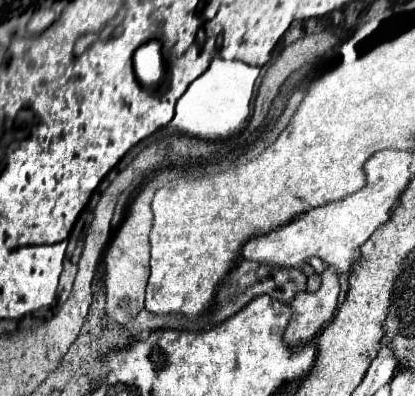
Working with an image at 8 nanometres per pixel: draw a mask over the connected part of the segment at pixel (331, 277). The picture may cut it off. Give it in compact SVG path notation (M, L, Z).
M326 267L322 275L322 287L316 293L298 293L290 301L294 311L290 325L284 333L288 345L298 345L312 339L324 323L334 317L338 307L338 293L340 293L340 273L336 269Z

